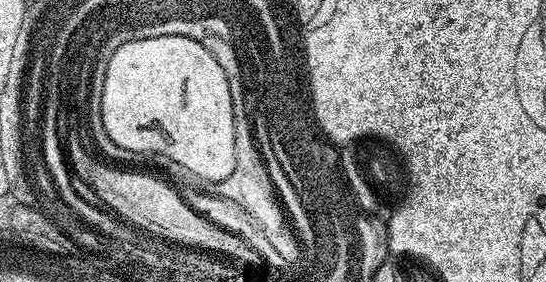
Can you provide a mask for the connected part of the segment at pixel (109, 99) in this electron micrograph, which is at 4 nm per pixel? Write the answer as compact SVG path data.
M165 35L164 38L155 38L155 39L140 39L136 42L125 43L121 47L117 47L117 51L113 51L113 55L109 59L109 67L105 74L105 83L104 83L104 93L101 95L101 119L104 120L104 133L109 135L110 139L113 139L113 143L117 145L119 148L123 148L134 155L140 155L140 153L159 153L163 152L165 156L168 157L169 160L172 161L172 166L184 168L188 175L192 178L200 177L203 181L211 181L210 183L218 183L224 181L225 179L229 179L229 174L233 171L233 123L237 120L237 101L233 96L233 91L229 87L229 73L225 68L223 69L222 60L219 57L214 57L213 55L209 55L209 51L205 51L205 47L201 47L201 43L193 40L193 38L181 38L179 35Z

